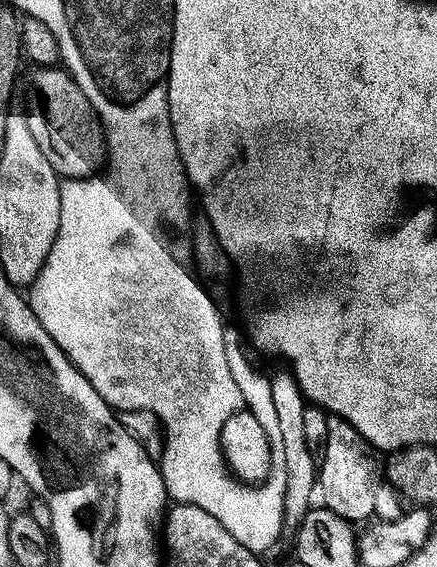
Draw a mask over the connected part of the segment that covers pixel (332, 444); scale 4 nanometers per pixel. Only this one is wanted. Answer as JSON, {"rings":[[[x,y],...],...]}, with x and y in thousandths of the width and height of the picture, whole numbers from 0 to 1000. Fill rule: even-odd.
{"rings":[[[776,732],[746,734],[737,774],[739,810],[735,802],[725,817],[725,866],[732,875],[739,871],[737,892],[751,894],[805,926],[847,917],[854,910],[854,862],[872,845],[872,810],[865,810],[870,804],[860,790]]]}

